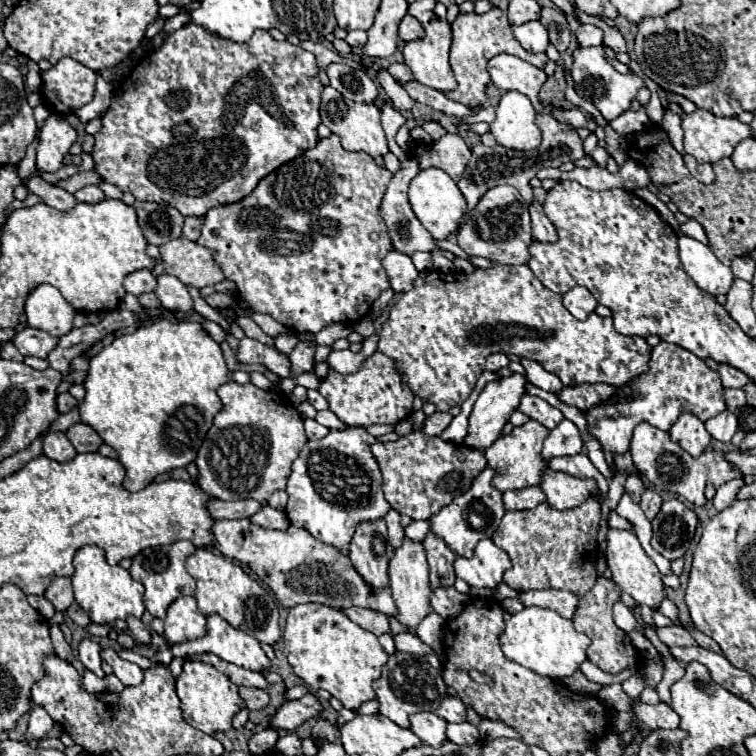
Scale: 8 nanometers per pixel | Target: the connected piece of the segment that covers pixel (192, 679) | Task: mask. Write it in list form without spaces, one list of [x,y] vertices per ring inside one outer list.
[[[185,661],[183,673],[177,679],[177,695],[181,699],[183,719],[207,735],[229,731],[233,717],[245,707],[245,701],[237,693],[237,685],[209,663]]]

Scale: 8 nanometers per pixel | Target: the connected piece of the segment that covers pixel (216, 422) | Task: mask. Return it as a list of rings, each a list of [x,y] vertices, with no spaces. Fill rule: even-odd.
[[[227,381],[217,389],[221,397],[223,409],[215,415],[211,429],[207,431],[203,445],[197,453],[199,467],[199,487],[213,499],[221,501],[237,501],[237,499],[255,499],[267,501],[269,495],[287,485],[287,477],[291,475],[291,463],[297,459],[301,447],[307,443],[307,435],[303,431],[303,419],[297,413],[295,405],[289,403],[277,391],[263,391],[253,383],[239,385],[235,381]]]

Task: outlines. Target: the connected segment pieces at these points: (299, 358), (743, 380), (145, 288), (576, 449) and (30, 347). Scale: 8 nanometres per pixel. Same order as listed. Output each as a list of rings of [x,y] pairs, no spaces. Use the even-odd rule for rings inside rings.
[[[299,341],[297,347],[289,355],[289,361],[291,361],[291,367],[293,367],[289,377],[297,377],[301,373],[309,373],[313,369],[313,355],[315,355],[315,345]]]
[[[719,365],[719,375],[721,375],[721,383],[723,387],[745,387],[749,383],[749,377],[745,373],[741,373],[735,367],[729,365]]]
[[[139,269],[125,277],[125,291],[135,297],[139,297],[141,293],[155,291],[155,287],[157,287],[157,279],[149,269]]]
[[[563,419],[545,437],[545,443],[543,443],[543,449],[541,449],[541,459],[547,463],[553,457],[577,455],[581,451],[583,451],[583,439],[581,439],[579,429],[569,419]]]
[[[25,327],[15,339],[13,345],[17,345],[17,349],[23,355],[33,355],[33,357],[41,357],[45,359],[49,355],[49,351],[57,345],[57,337],[51,337],[45,331],[33,329],[33,327]]]

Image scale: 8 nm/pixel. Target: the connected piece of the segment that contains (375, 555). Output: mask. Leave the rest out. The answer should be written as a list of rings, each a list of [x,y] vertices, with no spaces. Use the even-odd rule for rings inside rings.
[[[383,519],[361,523],[351,541],[349,559],[355,571],[369,583],[373,591],[385,589],[389,585],[387,577],[387,527]]]

